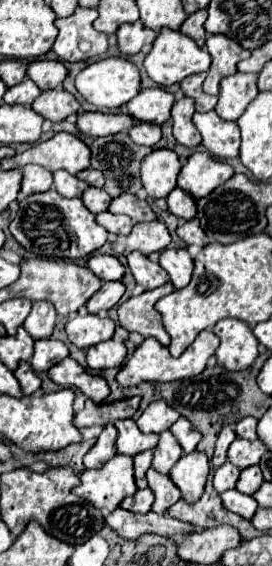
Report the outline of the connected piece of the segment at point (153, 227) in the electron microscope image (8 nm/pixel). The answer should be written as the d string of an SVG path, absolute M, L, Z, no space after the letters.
M153 220L153 222L135 224L129 236L117 236L117 240L113 242L113 250L123 256L127 256L131 250L139 250L149 256L151 252L165 250L169 242L171 236L167 226L159 220Z

